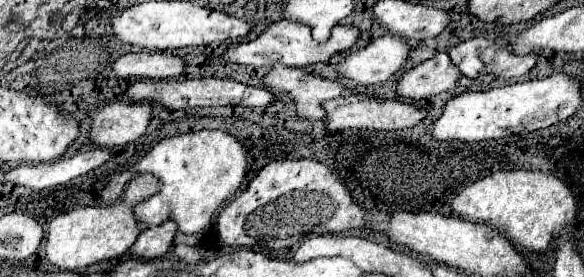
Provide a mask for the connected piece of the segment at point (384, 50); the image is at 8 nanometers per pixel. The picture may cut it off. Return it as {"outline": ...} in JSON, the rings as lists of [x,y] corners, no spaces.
{"outline":[[[383,35],[379,39],[373,39],[367,47],[343,55],[335,65],[335,73],[359,85],[381,83],[399,71],[407,59],[407,53],[409,47],[399,37]]]}

